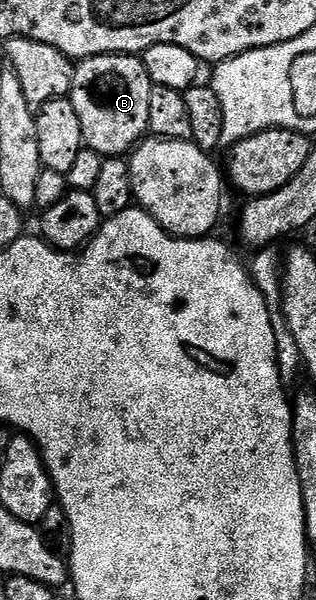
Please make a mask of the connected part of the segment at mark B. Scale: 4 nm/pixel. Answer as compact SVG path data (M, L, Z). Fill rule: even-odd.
M98 54L84 58L75 67L73 84L69 95L77 117L81 119L81 136L86 149L103 155L104 158L122 158L148 137L149 96L151 95L151 77L145 72L142 57L133 54Z

